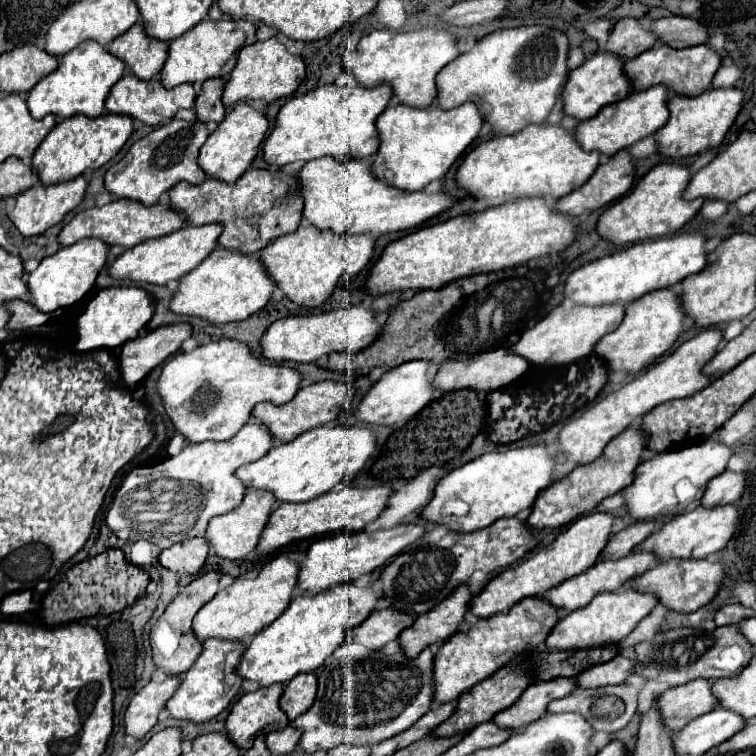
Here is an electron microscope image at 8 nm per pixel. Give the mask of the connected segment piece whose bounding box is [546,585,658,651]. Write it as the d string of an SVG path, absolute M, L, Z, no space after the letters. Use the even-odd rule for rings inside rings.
M624 585L622 589L616 589L614 593L600 593L590 605L586 605L580 611L568 613L554 625L554 629L546 637L546 649L570 651L570 649L592 649L592 647L618 643L640 623L640 619L644 619L654 609L656 603L658 603L656 597L636 593L628 585Z

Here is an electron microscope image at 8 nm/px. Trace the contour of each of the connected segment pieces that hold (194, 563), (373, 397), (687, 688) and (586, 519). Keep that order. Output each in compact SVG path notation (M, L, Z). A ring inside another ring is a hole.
M194 537L194 539L188 539L184 543L164 549L158 555L158 563L178 575L184 575L184 573L198 573L206 557L208 557L206 539Z
M408 361L386 371L362 397L362 401L352 409L352 415L356 421L362 423L400 429L415 417L418 411L422 411L434 399L434 395L436 391L432 389L432 381L428 377L428 361Z
M696 679L686 685L672 687L658 695L658 711L660 719L666 729L678 731L686 723L690 723L694 717L700 717L708 711L712 711L718 701L714 701L714 695L710 693L710 681Z
M590 513L590 515L580 517L568 529L564 529L550 545L540 549L536 555L524 559L516 567L508 567L506 571L502 571L500 575L490 579L490 583L482 589L482 593L472 597L472 601L468 605L470 613L474 613L478 619L488 619L500 611L510 609L512 605L520 603L526 597L542 595L544 591L560 585L568 577L574 577L582 571L586 571L588 567L592 567L596 563L600 551L604 549L606 541L610 539L612 523L614 523L614 517L608 513Z

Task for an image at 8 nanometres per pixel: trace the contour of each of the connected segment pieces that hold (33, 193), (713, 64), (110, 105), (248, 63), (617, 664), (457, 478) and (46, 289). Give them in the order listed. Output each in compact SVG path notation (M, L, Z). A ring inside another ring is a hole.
M76 177L72 181L56 183L56 185L48 185L48 187L34 185L34 187L26 189L24 193L16 195L16 205L12 211L8 211L8 219L14 223L14 227L20 231L20 235L24 235L24 237L40 235L48 227L60 223L64 219L64 215L70 213L84 199L84 191L86 191L84 177Z
M706 45L686 47L686 49L672 49L672 47L652 47L638 55L636 59L630 59L624 63L626 77L630 77L630 85L634 85L634 91L644 91L654 85L664 85L666 89L682 95L700 95L710 87L710 81L714 73L720 67L720 57Z
M126 73L108 93L106 97L106 111L114 113L114 115L128 115L134 117L138 121L142 121L144 125L158 125L164 121L170 121L178 109L190 109L196 101L196 91L190 83L172 87L172 89L164 89L160 79L154 77L150 81L138 81L138 77L130 77L130 73Z
M276 37L268 41L258 41L240 49L236 67L232 69L228 81L224 83L226 87L222 91L222 103L236 105L240 101L256 101L256 99L272 103L280 97L292 95L304 81L304 77L306 77L306 67L302 57L290 55Z
M616 655L614 659L602 663L602 665L594 665L590 669L586 669L584 673L580 673L578 687L596 689L596 687L604 687L604 685L626 683L628 677L632 675L632 667L634 667L632 659Z
M546 447L486 453L444 475L434 489L432 501L422 509L420 517L456 533L478 531L502 517L516 517L518 513L530 509L540 491L552 483L554 465L556 455L552 455Z
M82 239L74 247L72 245L64 247L54 255L42 259L38 269L32 271L26 281L30 305L34 305L42 313L52 313L56 309L66 309L76 305L94 287L98 273L106 265L106 253L108 253L108 245L102 245L102 241Z

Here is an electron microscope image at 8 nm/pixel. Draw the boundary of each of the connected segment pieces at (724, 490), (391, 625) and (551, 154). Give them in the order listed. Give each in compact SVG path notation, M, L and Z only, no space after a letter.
M724 471L722 475L714 477L710 485L706 485L706 493L700 499L702 507L716 507L734 503L744 491L744 475Z
M394 609L372 611L370 617L350 631L350 641L364 645L366 649L378 651L386 643L398 639L398 635L410 625L414 619L404 613L396 613Z
M530 125L522 129L516 135L506 135L506 137L494 137L486 143L480 143L476 149L472 149L462 165L456 171L456 183L472 195L476 201L484 203L486 207L498 207L508 201L516 201L522 197L542 197L542 199L560 199L574 189L582 187L588 177L596 171L600 161L600 153L592 151L586 153L580 149L580 145L574 141L572 131L560 127L560 125Z

